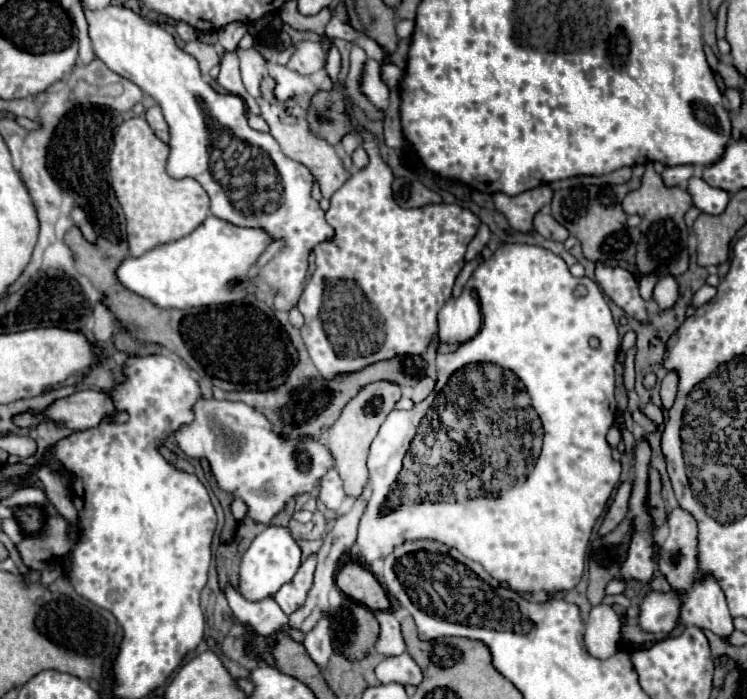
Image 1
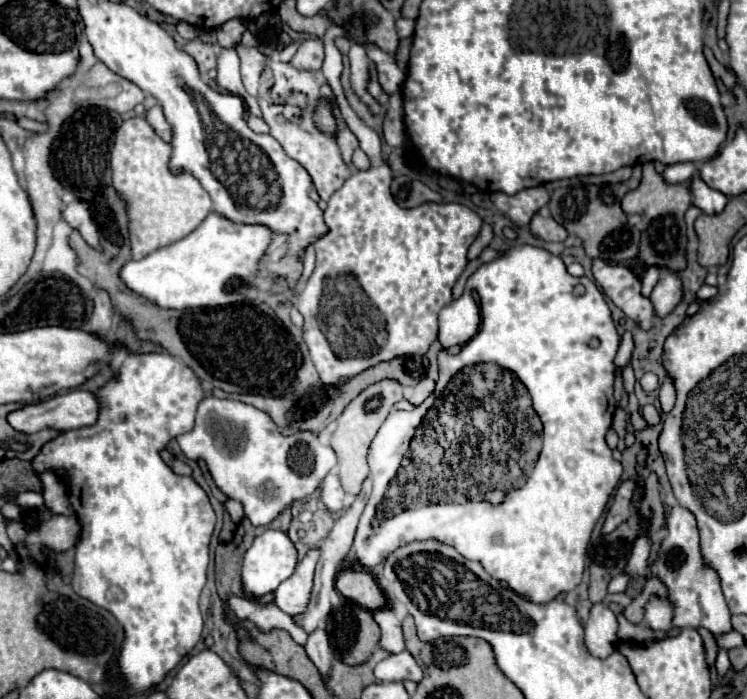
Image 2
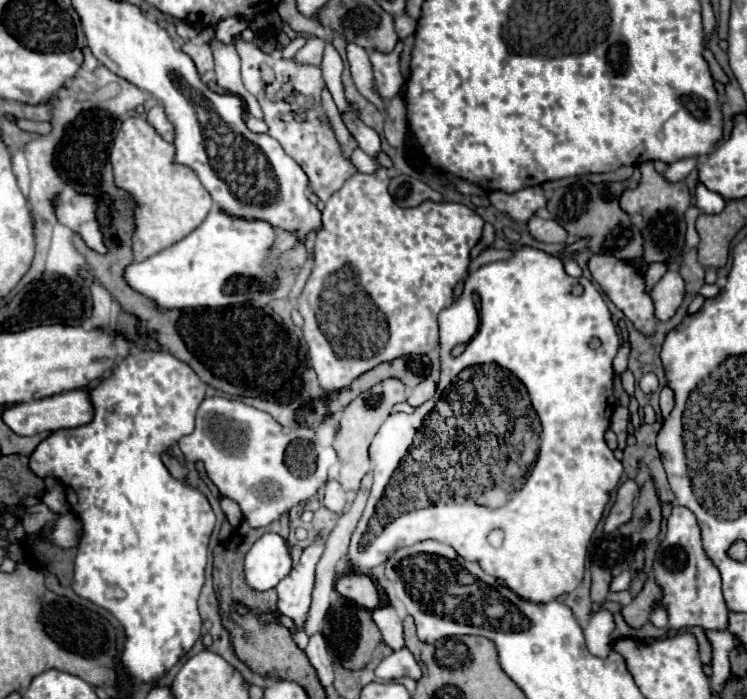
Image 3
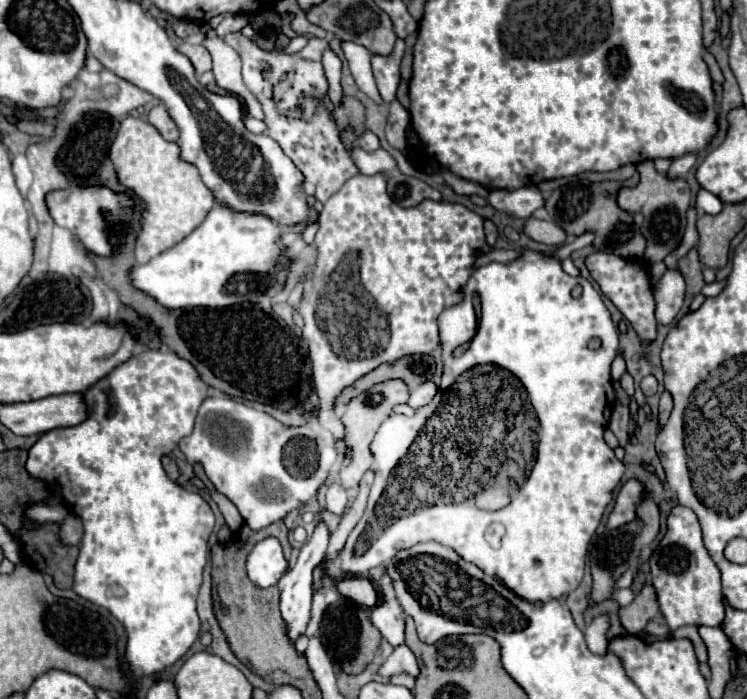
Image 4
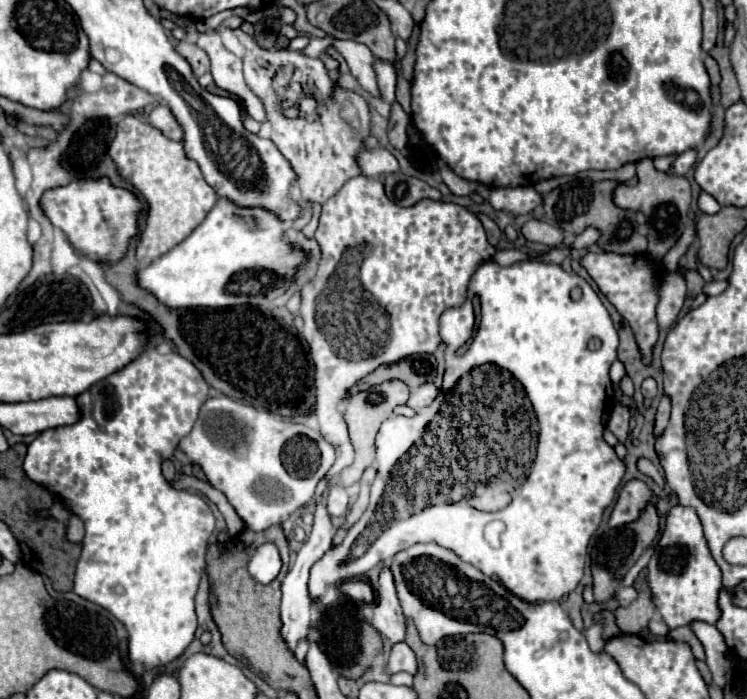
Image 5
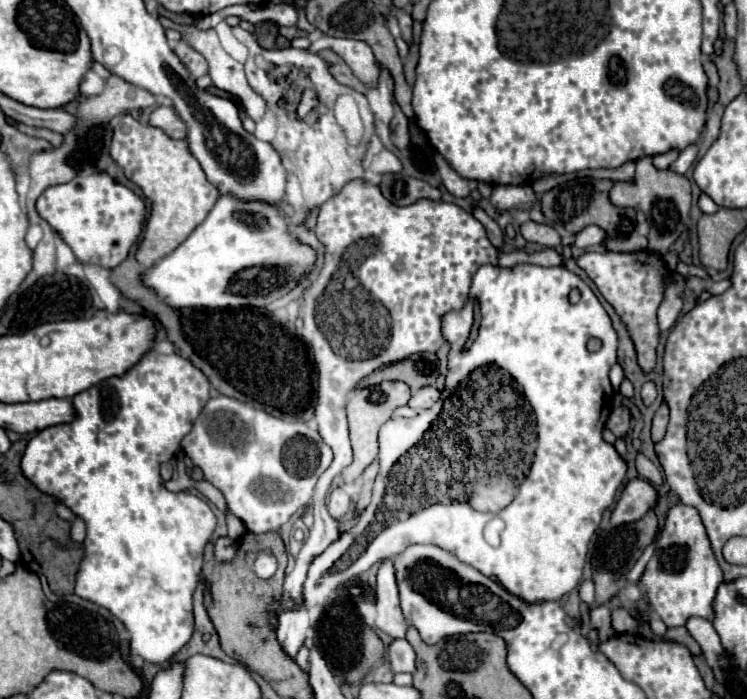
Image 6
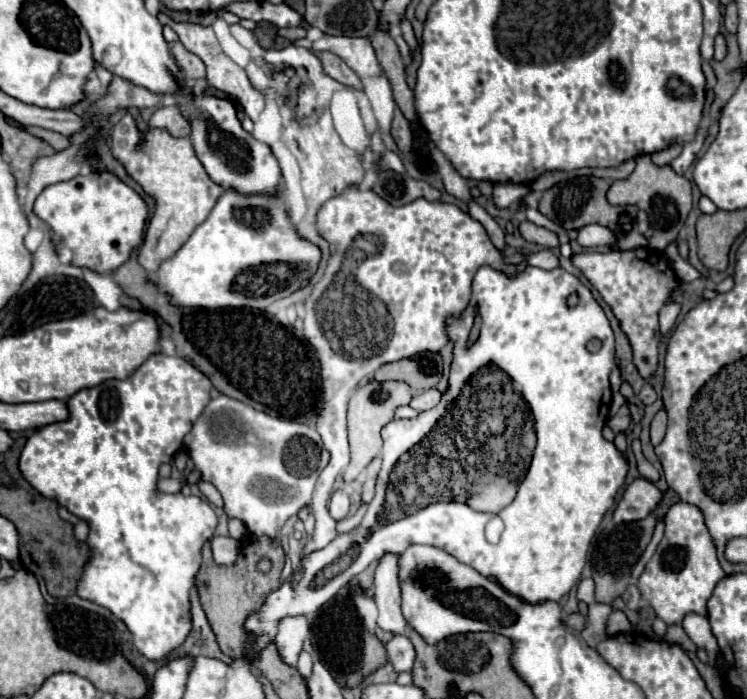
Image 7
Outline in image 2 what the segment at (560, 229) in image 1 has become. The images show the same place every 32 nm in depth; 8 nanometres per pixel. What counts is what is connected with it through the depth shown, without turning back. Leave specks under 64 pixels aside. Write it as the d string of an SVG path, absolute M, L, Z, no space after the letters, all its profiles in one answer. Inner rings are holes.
M536 214L532 218L530 230L532 230L532 234L536 234L542 240L548 240L548 242L564 242L566 236L568 236L568 232L564 230L564 226L560 226L554 218L540 216L540 214Z

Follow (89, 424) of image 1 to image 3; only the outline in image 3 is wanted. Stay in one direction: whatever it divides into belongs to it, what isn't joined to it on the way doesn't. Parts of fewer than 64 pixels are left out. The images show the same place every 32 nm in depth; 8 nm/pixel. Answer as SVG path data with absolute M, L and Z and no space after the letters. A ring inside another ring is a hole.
M70 390L70 392L62 392L50 398L42 398L42 400L34 400L28 404L18 404L10 410L4 412L4 422L22 436L32 436L32 434L40 434L44 430L62 430L62 428L78 428L84 426L88 422L92 422L92 400L88 398L86 390Z

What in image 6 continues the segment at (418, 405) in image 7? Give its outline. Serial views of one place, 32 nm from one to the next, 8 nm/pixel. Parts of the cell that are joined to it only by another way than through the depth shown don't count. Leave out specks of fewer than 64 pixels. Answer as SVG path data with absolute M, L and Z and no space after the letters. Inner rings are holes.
M424 386L416 390L408 402L410 408L430 408L440 398L440 392L434 386Z

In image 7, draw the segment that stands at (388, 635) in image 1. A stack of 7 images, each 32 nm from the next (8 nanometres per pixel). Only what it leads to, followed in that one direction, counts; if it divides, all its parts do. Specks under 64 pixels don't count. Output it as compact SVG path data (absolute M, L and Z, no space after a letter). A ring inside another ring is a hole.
M386 554L376 568L374 600L378 606L378 626L390 634L406 634L406 620L400 612L398 556Z

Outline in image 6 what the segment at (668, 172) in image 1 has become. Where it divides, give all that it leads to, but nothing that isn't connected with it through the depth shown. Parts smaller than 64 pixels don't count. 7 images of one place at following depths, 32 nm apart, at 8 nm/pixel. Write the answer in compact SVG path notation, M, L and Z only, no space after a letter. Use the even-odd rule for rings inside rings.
M688 146L686 150L680 152L680 156L676 158L676 162L672 162L670 170L676 172L676 174L686 174L686 170L694 164L696 156L698 156L698 146Z

